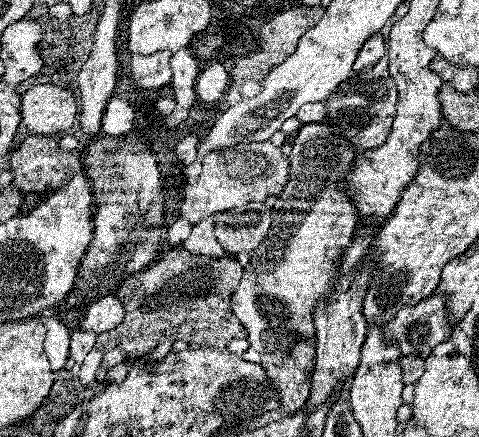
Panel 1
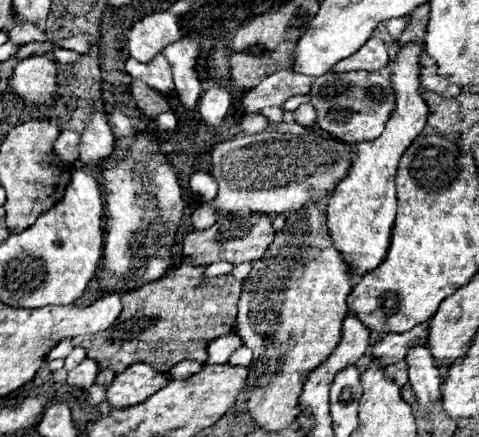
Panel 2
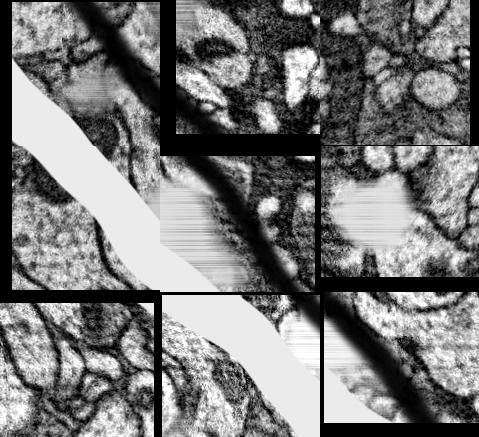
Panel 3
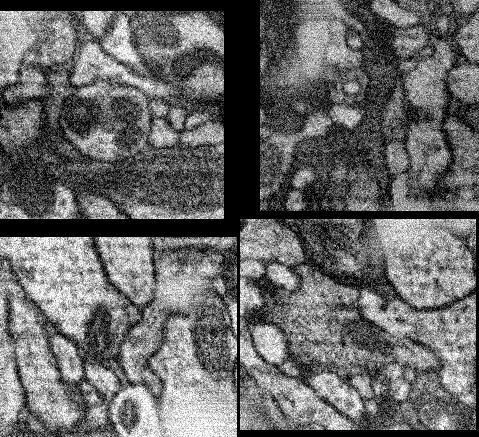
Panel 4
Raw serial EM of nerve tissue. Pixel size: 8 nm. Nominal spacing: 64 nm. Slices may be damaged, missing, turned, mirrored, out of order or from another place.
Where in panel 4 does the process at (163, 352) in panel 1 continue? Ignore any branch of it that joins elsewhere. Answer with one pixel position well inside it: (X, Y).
(346, 400)

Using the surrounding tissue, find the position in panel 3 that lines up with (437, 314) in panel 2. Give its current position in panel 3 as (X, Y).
(43, 319)

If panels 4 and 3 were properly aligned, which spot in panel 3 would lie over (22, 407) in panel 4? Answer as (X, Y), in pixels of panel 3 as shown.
(28, 399)

